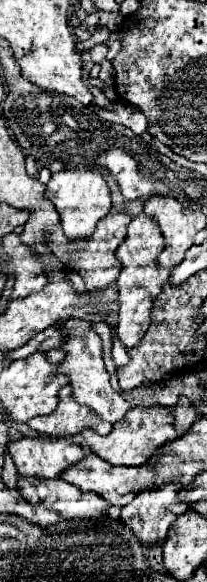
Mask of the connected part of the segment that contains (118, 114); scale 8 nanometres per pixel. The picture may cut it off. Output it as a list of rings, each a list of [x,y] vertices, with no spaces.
[[[117,101],[117,105],[115,105],[115,109],[97,109],[97,115],[99,115],[99,119],[103,119],[103,121],[111,121],[111,123],[121,123],[121,125],[125,125],[127,129],[131,129],[133,133],[143,133],[145,131],[145,127],[147,127],[147,119],[137,111],[137,109],[133,109],[131,105],[127,105],[127,103],[121,103],[121,101]]]

